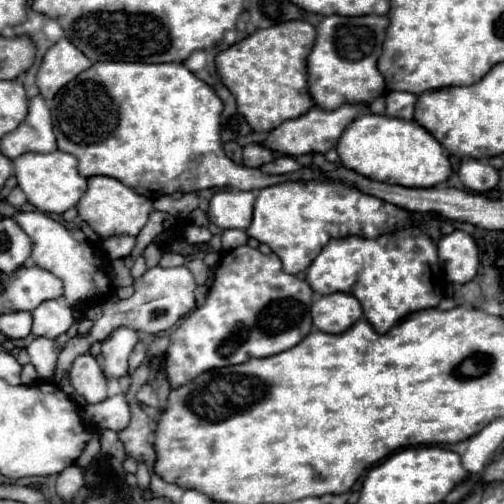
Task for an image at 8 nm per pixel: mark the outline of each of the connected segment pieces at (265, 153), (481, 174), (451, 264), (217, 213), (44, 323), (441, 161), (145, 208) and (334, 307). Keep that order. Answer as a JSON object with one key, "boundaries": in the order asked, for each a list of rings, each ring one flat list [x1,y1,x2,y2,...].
{"boundaries":[[[247,144,243,148,243,164,249,168,259,168,261,164,271,162,273,158,273,150,269,150,263,144]],[[467,158,461,162,459,178,467,190,479,194,489,192,499,184,499,172,493,166,475,158]],[[455,230,439,240,439,264,445,278,455,284,469,282,479,268,479,250,475,240,463,232]],[[217,192,209,202,209,220,223,230,247,230,253,216,253,202,253,192]],[[45,300,33,312,33,328,35,336,57,338,59,334,67,332,73,324,73,312,61,300]],[[385,114,359,116,339,138,337,152,345,168,351,168,377,182,407,188,433,188,447,182,453,172,443,146,439,146,439,142,435,142,435,138,427,134,423,126,413,120,391,118]],[[91,176,89,188,87,188,85,196,79,200,77,210,79,210,79,218,85,220,105,240,109,236,121,236,121,234,137,236,141,232,141,228,147,224,147,218,153,210,153,202,149,198,133,192,117,178]],[[335,292,327,296,317,296,311,306,313,326,329,334,341,334,343,330,351,328,361,316,363,310,353,294]]]}

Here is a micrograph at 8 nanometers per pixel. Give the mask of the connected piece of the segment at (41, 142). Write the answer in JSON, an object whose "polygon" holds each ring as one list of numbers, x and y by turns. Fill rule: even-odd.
{"polygon":[[37,95,28,101,28,114,23,122,1,140,1,152,15,160,25,152,57,150,53,121,46,100]]}

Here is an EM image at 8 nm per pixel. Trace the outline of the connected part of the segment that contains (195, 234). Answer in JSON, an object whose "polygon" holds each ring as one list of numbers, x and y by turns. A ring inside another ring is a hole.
{"polygon":[[185,226,183,236,189,244,205,244,211,240,211,232,205,226]]}

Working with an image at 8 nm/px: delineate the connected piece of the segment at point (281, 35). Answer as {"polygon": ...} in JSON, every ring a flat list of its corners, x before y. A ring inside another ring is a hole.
{"polygon":[[293,20,257,30,217,56,221,82,237,100,237,112,255,132,271,132,281,122,305,114,313,106,307,92,307,56,315,46,315,28]]}

